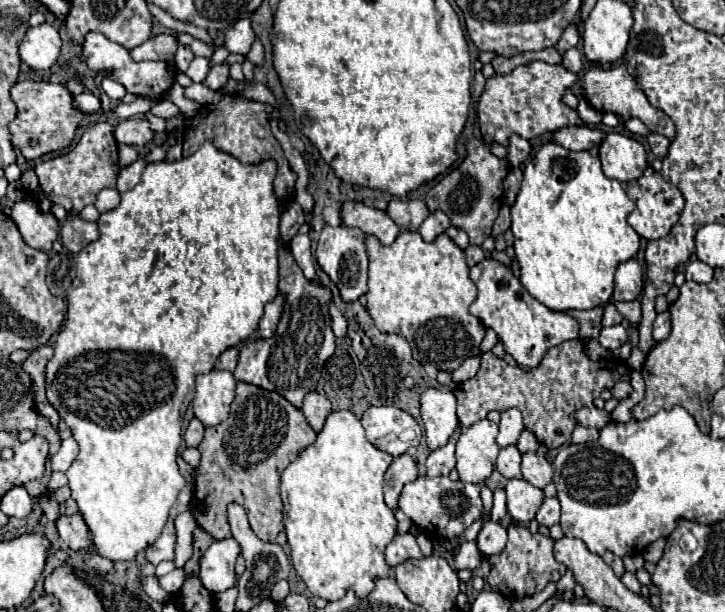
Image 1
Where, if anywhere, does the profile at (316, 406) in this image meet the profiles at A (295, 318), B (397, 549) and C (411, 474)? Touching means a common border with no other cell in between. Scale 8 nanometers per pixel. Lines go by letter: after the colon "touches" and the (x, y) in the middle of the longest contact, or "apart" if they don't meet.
A: touches (305, 396)
B: apart
C: apart

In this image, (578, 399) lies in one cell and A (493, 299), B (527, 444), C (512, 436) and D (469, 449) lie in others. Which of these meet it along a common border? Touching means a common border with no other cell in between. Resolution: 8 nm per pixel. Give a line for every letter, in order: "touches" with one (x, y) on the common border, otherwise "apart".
A: touches (546, 352)
B: touches (535, 436)
C: touches (519, 411)
D: touches (473, 423)

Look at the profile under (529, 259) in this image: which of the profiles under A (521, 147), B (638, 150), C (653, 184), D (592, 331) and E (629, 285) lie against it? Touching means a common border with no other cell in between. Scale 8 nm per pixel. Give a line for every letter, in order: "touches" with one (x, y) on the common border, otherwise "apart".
A: touches (527, 158)
B: touches (605, 174)
C: touches (631, 212)
D: touches (585, 309)
E: touches (615, 272)

